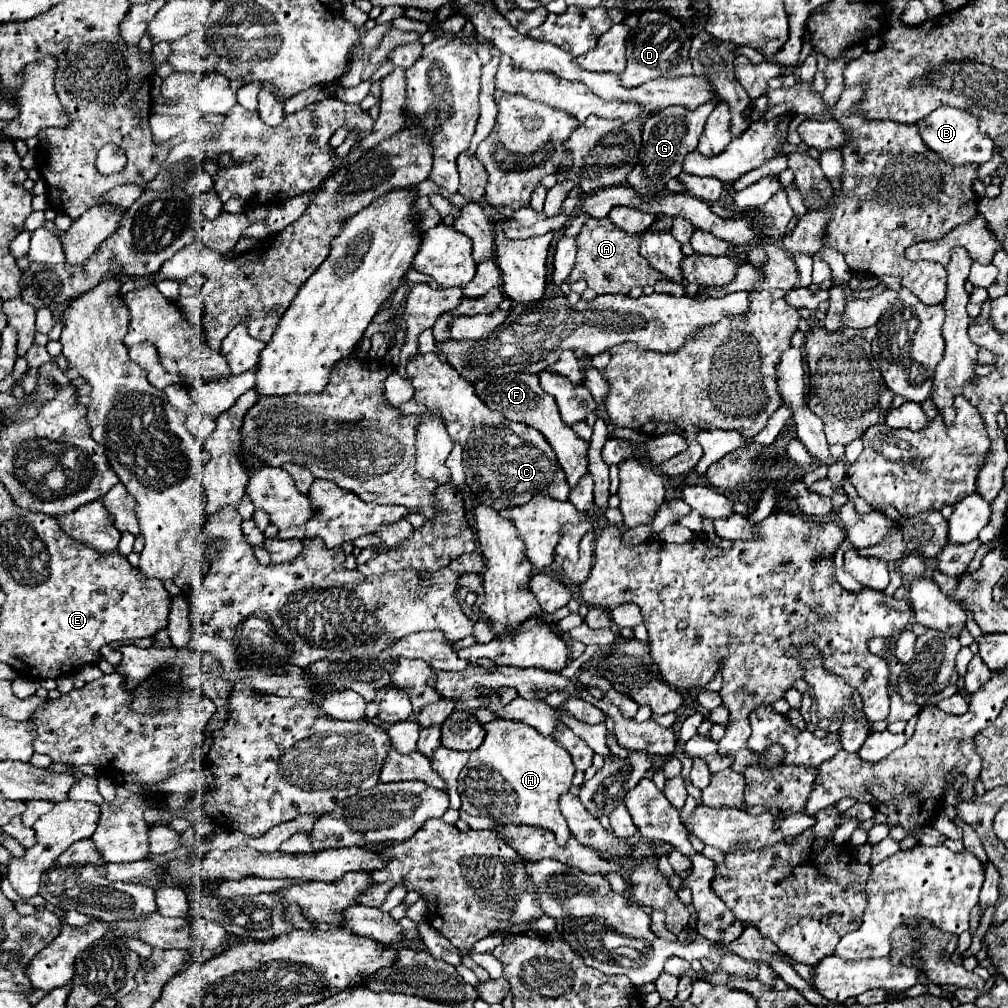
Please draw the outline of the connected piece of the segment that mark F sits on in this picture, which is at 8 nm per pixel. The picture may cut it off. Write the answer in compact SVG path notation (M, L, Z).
M508 373L508 375L482 377L480 381L476 381L476 393L490 409L504 413L504 417L508 417L510 421L528 423L540 431L546 437L546 441L550 441L566 477L568 477L570 487L576 487L578 481L588 473L588 447L590 447L588 441L582 441L580 437L576 437L576 433L572 433L572 429L562 421L556 401L548 393L542 391L542 387L538 383L538 375Z

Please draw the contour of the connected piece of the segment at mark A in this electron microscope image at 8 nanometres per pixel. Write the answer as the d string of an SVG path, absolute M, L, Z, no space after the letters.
M608 217L588 219L588 223L578 233L576 265L566 281L574 283L582 279L598 295L616 295L616 293L628 295L632 287L646 287L666 279L662 273L656 273L644 257L640 257L638 243L640 243L640 235L628 235L628 233L624 235L620 229L612 225L612 221L608 221Z

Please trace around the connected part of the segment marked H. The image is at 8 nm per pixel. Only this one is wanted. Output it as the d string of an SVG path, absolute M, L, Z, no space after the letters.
M498 719L484 725L484 729L484 743L470 753L468 763L458 775L462 809L496 823L542 825L558 837L558 845L566 845L570 829L560 813L558 801L570 791L576 773L568 751L560 749L552 737L542 737L536 729L520 721Z

